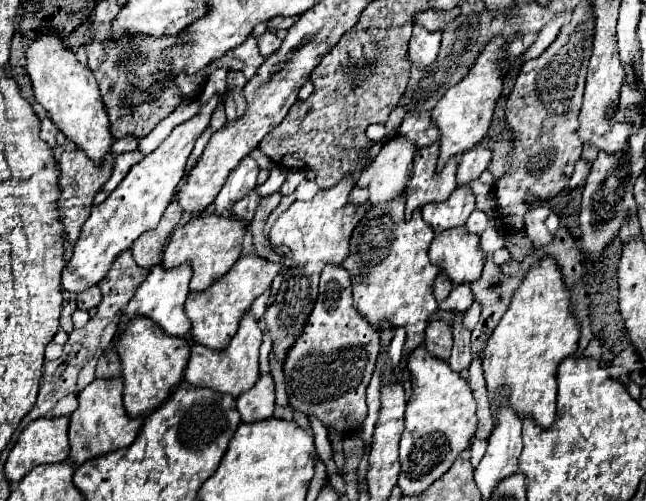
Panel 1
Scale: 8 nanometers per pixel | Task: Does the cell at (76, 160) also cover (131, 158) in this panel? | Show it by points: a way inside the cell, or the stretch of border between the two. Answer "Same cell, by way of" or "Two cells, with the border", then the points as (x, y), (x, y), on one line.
Two cells, with the border (94, 205), (95, 196), (98, 193), (100, 193), (101, 188), (107, 183), (107, 180), (111, 177), (114, 166), (114, 156)

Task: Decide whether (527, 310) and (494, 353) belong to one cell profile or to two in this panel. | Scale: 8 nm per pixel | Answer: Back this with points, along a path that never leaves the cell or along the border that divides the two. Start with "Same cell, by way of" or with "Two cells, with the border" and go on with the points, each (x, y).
Same cell, by way of (515, 333)

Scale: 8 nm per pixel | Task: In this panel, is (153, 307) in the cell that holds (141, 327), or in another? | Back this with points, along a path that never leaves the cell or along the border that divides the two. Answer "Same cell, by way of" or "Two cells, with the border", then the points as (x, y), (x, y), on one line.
Two cells, with the border (120, 331), (131, 318), (143, 315), (154, 320), (156, 325), (163, 328), (167, 334), (180, 337), (189, 336)

